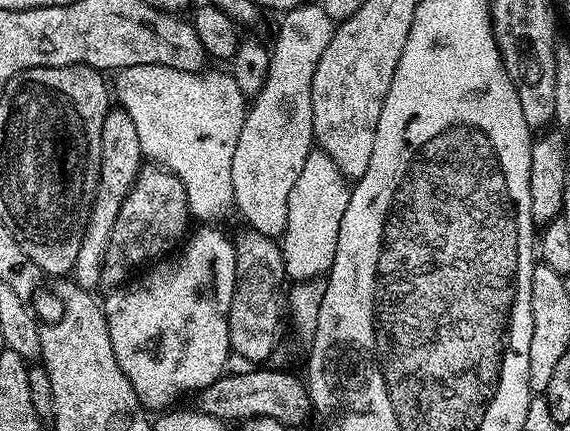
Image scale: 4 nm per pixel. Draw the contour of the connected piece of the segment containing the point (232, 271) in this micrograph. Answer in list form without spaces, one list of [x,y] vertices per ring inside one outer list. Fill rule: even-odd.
[[[218,226],[199,228],[202,229],[181,245],[177,255],[149,265],[148,270],[131,279],[125,286],[115,287],[111,291],[114,293],[104,300],[108,334],[112,338],[112,354],[116,354],[120,370],[124,370],[128,382],[132,382],[132,390],[136,390],[138,400],[147,410],[169,409],[178,392],[196,394],[201,388],[216,382],[227,371],[231,350],[226,315],[230,310],[238,277],[236,250],[234,240],[226,237]]]

